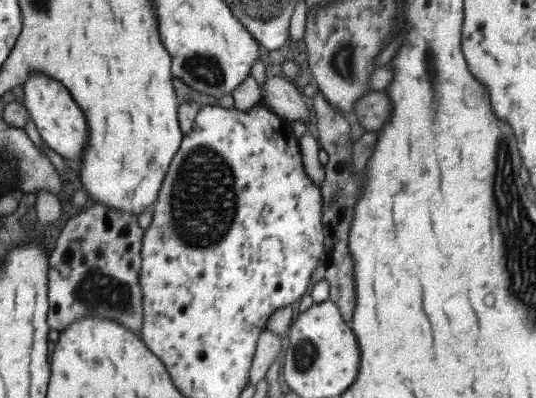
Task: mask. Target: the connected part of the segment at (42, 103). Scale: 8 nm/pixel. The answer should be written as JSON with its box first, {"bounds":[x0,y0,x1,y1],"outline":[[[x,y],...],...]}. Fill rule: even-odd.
{"bounds":[20,73,89,160],"outline":[[[35,73],[23,83],[20,90],[23,95],[22,103],[43,143],[65,159],[80,160],[83,148],[89,139],[87,120],[65,87],[59,84],[59,81],[47,79],[43,73]]]}

